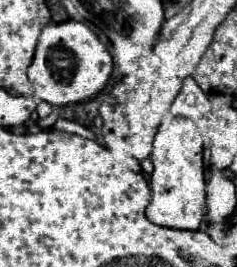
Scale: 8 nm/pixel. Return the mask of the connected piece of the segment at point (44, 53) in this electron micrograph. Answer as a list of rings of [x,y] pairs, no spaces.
[[[67,20],[61,24],[47,24],[41,30],[37,52],[27,76],[33,84],[31,96],[61,108],[65,104],[73,104],[95,94],[107,82],[111,70],[113,60],[109,48],[99,42],[99,38],[91,32],[87,24]]]

